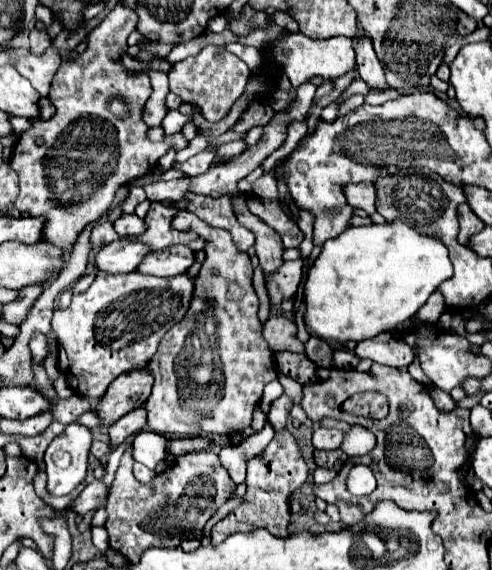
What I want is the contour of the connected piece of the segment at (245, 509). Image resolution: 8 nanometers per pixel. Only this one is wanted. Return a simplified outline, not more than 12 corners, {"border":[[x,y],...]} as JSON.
{"border":[[283,429],[247,461],[247,493],[211,545],[265,527],[287,537],[289,497],[307,479]]}

